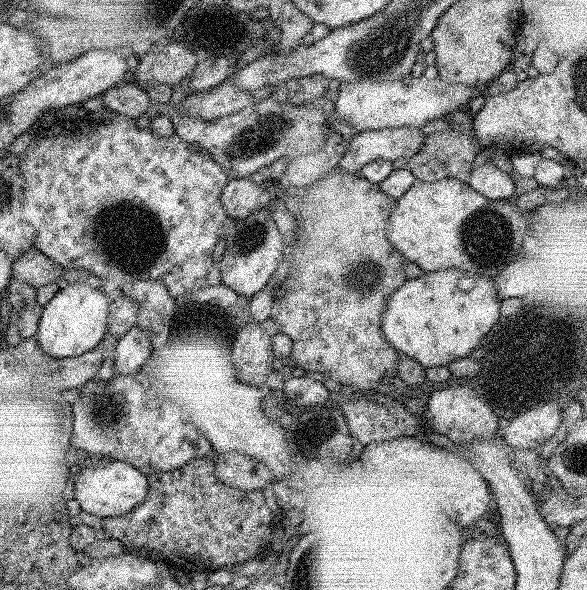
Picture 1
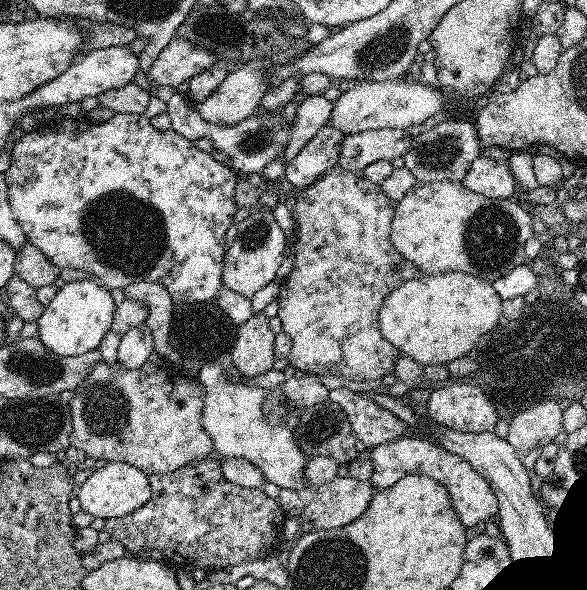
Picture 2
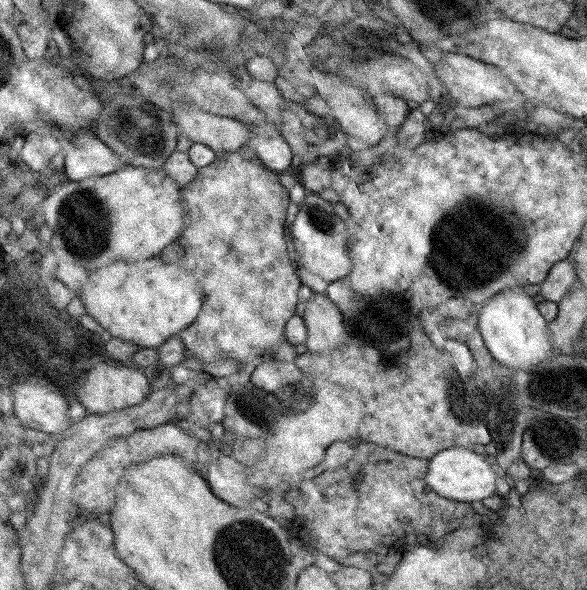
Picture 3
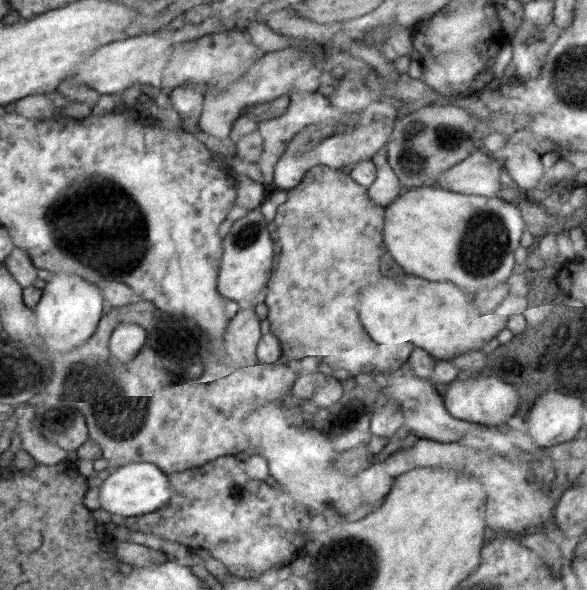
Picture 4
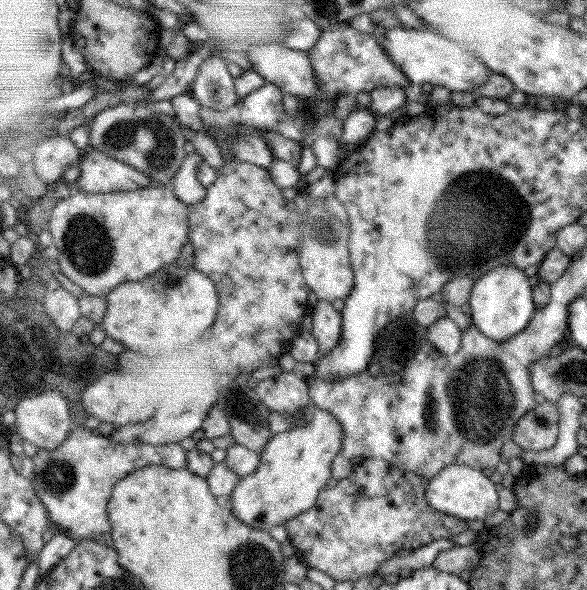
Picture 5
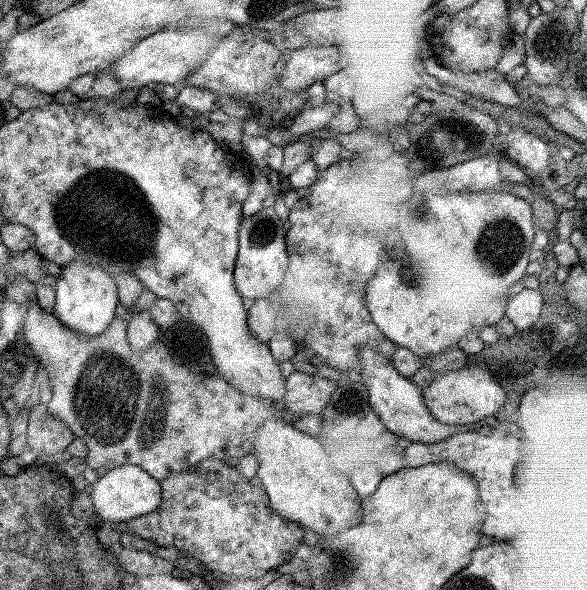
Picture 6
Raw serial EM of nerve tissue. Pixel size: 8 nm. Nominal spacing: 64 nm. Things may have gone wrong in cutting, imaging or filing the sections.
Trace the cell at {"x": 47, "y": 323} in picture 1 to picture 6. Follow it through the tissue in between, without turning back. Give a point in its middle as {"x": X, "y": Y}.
{"x": 87, "y": 296}

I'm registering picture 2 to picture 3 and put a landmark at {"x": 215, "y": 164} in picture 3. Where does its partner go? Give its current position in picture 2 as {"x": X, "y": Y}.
{"x": 364, "y": 180}

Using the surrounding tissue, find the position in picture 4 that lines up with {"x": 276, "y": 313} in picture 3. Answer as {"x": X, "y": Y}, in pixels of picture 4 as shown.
{"x": 289, "y": 331}

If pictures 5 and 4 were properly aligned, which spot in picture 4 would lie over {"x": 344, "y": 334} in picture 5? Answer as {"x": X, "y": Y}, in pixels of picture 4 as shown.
{"x": 228, "y": 336}

